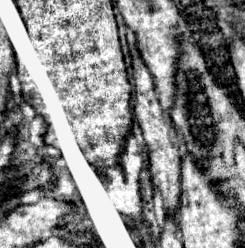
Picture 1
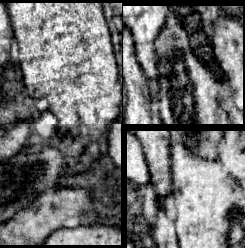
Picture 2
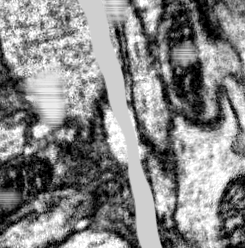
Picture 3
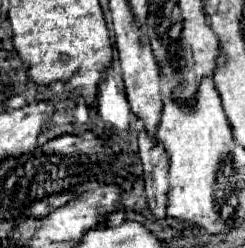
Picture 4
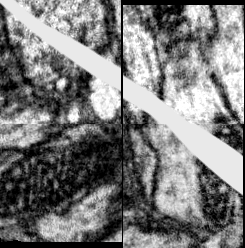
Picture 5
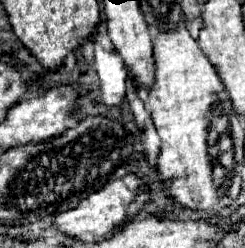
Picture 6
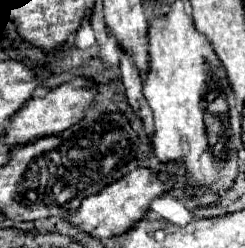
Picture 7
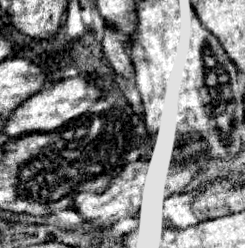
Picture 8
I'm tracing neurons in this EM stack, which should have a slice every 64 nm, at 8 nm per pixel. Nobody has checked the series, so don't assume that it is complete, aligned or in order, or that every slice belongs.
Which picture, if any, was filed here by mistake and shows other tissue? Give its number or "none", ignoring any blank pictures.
none

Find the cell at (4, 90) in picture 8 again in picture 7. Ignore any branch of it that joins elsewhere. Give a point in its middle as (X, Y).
(0, 94)

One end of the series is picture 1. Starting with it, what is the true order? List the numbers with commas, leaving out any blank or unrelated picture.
1, 2, 3, 4, 5, 6, 7, 8

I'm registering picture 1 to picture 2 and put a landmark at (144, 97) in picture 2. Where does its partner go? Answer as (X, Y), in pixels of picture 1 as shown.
(151, 89)

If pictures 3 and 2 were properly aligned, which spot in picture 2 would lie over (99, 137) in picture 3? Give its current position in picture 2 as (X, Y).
(104, 131)

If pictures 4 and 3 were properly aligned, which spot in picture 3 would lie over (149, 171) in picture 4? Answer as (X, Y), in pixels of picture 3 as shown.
(155, 169)

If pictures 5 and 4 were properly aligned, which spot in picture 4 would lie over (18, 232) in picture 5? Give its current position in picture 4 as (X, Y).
(22, 234)

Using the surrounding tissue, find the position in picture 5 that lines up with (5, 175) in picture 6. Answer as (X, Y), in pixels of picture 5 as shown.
(0, 175)

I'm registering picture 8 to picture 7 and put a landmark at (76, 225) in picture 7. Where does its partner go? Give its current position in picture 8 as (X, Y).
(65, 224)

